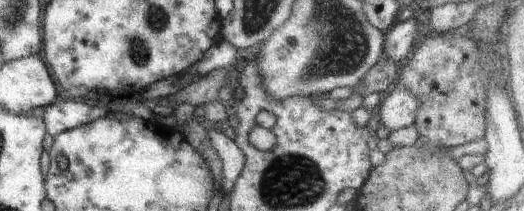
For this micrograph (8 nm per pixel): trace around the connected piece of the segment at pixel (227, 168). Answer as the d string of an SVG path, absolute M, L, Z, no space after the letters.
M210 126L209 137L223 164L223 179L221 180L220 190L223 193L231 192L236 179L246 164L247 158L242 149L236 144L236 141L224 135L218 127Z

